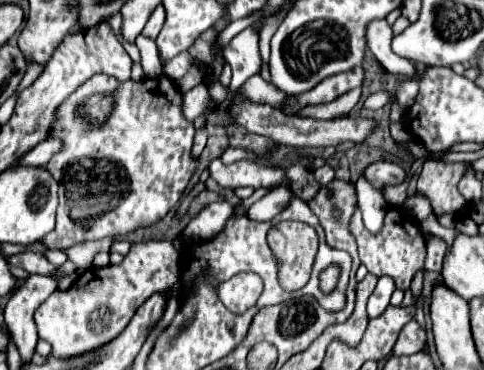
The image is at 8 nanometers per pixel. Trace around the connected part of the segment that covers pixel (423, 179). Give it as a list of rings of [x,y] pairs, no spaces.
[[[425,160],[417,180],[417,190],[429,196],[435,214],[459,214],[467,208],[465,198],[457,190],[457,182],[465,176],[465,162]]]

